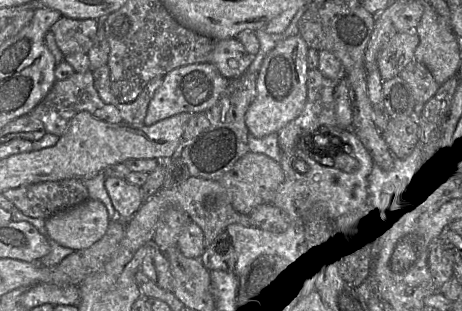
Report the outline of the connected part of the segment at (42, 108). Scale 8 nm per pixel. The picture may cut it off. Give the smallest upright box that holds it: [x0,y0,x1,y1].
[29,69,123,137]

